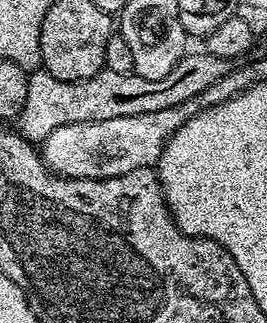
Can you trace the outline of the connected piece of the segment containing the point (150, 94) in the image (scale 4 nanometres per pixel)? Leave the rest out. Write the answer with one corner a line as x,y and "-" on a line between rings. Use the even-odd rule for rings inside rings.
206,52
191,53
184,53
173,72
161,80
145,80
137,73
122,74
104,68
97,72
97,76
84,82
66,82
57,80
42,68
36,69
29,77
29,96
17,119
18,133
32,144
41,144
49,132
65,124
114,120
117,116
141,116
141,112
161,112
161,108
173,108
197,96
233,68
232,59

